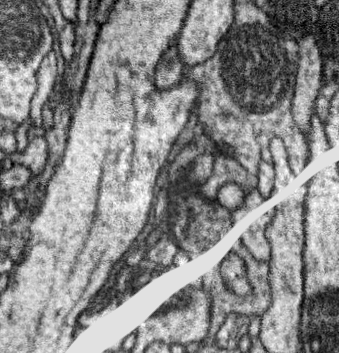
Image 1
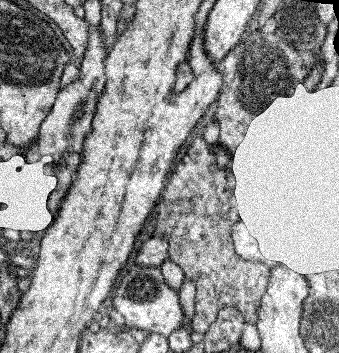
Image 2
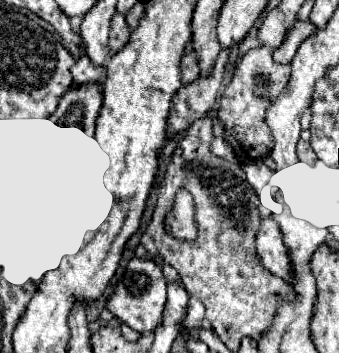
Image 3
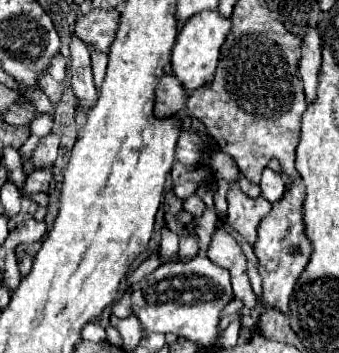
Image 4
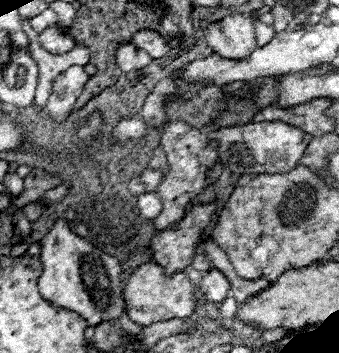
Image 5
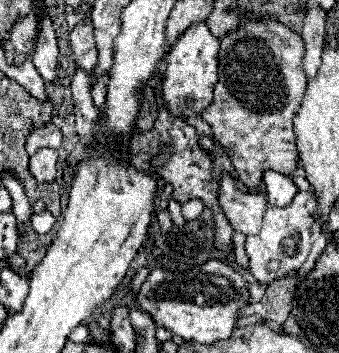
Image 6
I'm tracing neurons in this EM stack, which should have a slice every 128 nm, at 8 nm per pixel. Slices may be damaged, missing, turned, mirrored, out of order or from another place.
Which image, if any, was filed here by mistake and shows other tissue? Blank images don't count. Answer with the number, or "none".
none

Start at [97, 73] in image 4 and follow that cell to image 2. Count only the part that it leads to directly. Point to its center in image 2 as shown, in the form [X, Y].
[93, 9]

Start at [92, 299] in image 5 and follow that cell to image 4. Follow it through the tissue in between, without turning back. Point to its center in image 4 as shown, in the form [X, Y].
[186, 299]

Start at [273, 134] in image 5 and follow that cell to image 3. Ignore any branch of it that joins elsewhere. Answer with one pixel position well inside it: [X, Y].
[246, 1]

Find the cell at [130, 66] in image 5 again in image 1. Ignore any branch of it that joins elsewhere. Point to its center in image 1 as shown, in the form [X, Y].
[9, 180]

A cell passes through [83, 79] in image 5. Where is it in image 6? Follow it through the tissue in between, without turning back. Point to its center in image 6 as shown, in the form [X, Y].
[43, 222]

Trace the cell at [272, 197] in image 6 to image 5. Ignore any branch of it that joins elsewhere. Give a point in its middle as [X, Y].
[215, 287]

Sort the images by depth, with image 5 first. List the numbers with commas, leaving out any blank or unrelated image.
5, 6, 4, 1, 2, 3

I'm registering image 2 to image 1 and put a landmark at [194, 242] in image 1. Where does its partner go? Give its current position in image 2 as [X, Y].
[198, 248]

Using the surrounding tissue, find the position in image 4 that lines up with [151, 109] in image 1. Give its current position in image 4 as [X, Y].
[159, 120]

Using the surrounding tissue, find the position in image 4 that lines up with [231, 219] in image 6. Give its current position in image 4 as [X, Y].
[231, 219]

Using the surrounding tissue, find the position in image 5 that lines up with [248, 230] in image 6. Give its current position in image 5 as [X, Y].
[158, 271]

